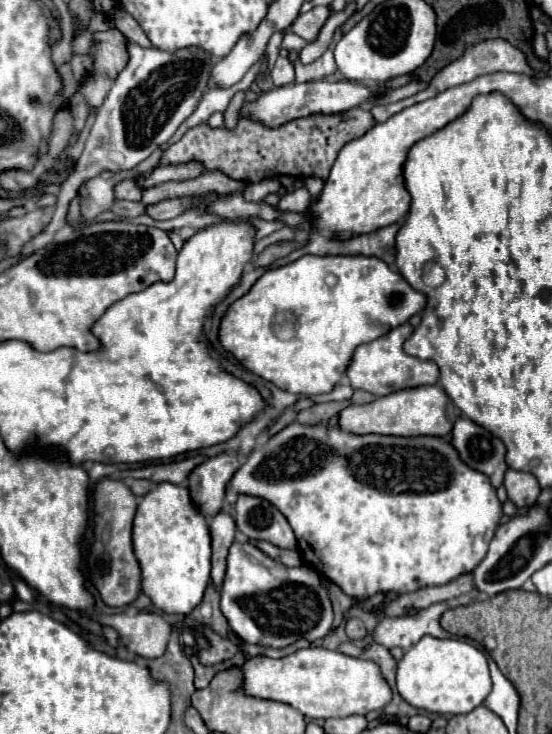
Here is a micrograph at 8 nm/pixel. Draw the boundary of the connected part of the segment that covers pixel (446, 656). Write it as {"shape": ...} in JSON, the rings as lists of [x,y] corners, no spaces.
{"shape":[[[423,636],[411,650],[405,652],[405,656],[399,662],[397,668],[397,690],[399,694],[415,708],[423,708],[427,712],[439,712],[439,714],[467,714],[491,692],[491,676],[489,676],[489,666],[485,654],[475,648],[473,644],[457,638],[433,638],[433,636]]]}

